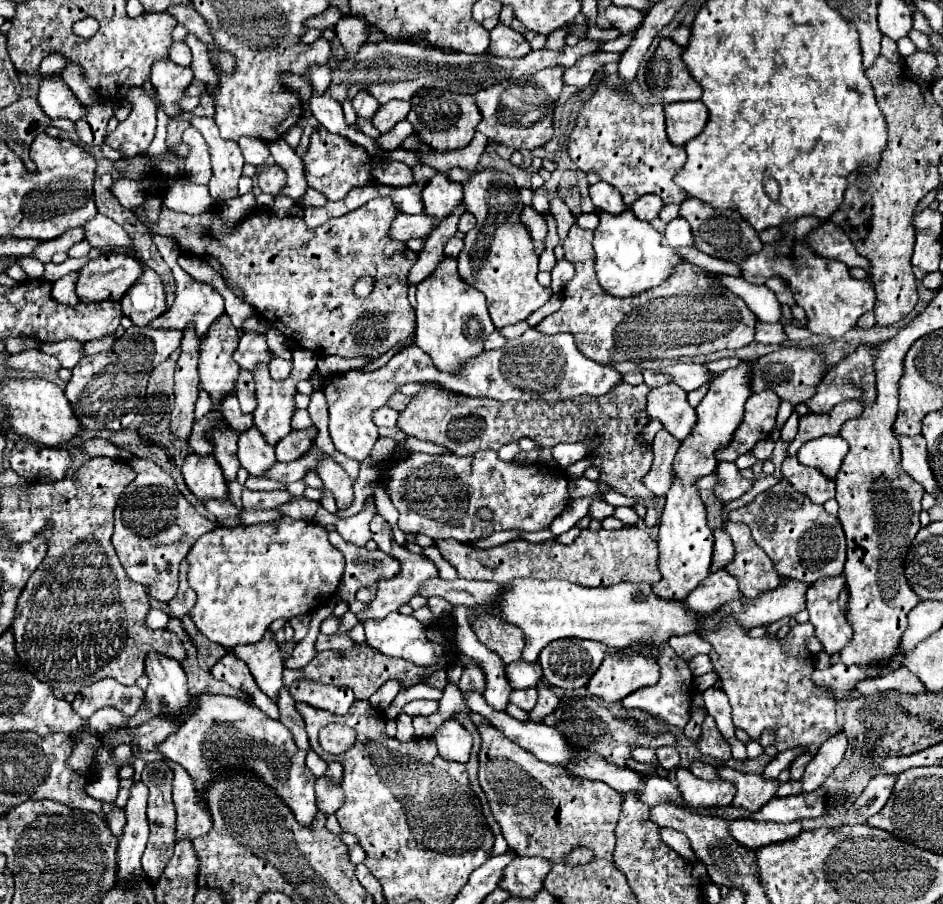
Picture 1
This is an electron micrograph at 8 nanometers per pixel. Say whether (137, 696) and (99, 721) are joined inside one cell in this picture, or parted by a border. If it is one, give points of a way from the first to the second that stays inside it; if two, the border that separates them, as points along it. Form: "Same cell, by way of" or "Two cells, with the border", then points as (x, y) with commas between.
Two cells, with the border (84, 719), (88, 719), (100, 708), (106, 707), (122, 711), (124, 718), (128, 721)

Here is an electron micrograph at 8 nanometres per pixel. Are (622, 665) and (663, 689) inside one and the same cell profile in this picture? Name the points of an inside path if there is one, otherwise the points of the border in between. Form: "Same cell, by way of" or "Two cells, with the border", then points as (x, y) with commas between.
Two cells, with the border (657, 663), (657, 665), (660, 667), (659, 680), (654, 685), (649, 685), (645, 688), (638, 688), (635, 692), (630, 693)

